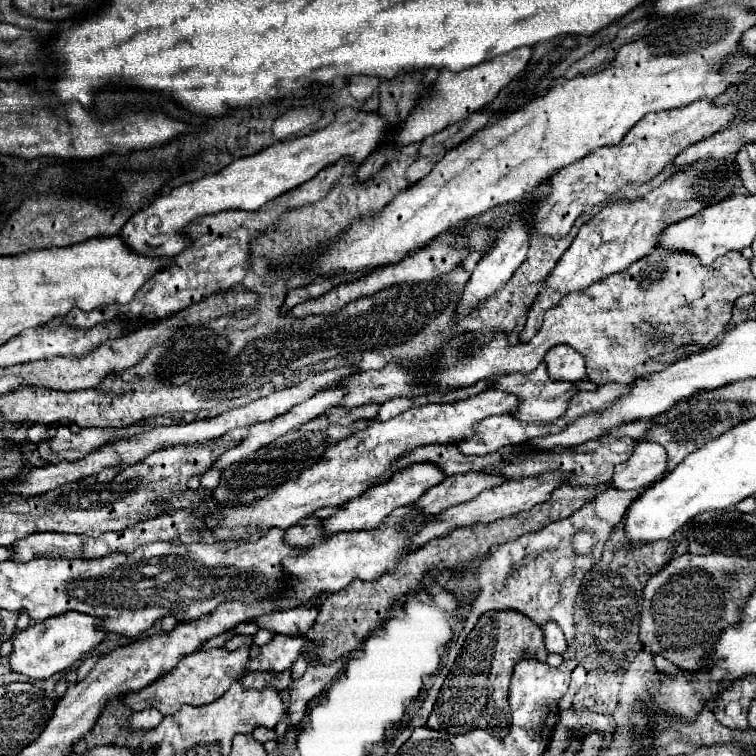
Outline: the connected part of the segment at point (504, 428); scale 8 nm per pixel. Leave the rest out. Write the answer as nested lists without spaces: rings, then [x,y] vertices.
[[[508,414],[504,416],[490,416],[488,420],[480,422],[476,426],[474,436],[468,440],[460,440],[458,450],[464,454],[490,454],[506,446],[522,444],[534,436],[546,436],[558,432],[556,424],[532,424],[532,422],[520,422]]]

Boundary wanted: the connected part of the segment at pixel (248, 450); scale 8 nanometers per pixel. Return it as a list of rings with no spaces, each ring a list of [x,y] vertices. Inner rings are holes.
[[[326,388],[324,392],[318,392],[316,396],[306,400],[304,404],[298,404],[296,408],[290,408],[286,414],[280,414],[280,416],[268,420],[268,422],[250,426],[248,436],[240,444],[236,444],[236,448],[224,452],[224,456],[220,456],[220,460],[216,460],[216,464],[212,468],[224,470],[228,464],[244,460],[246,456],[250,456],[252,452],[256,452],[262,446],[270,444],[278,436],[298,428],[300,424],[306,424],[308,420],[320,416],[328,408],[338,406],[340,400],[344,398],[344,394],[346,394],[344,388]]]

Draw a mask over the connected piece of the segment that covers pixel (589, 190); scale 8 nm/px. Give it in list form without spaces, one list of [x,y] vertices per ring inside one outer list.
[[[712,98],[696,100],[684,108],[648,114],[622,138],[620,144],[598,148],[588,156],[576,160],[576,164],[562,168],[550,178],[550,186],[552,186],[550,196],[540,200],[530,210],[534,232],[542,236],[566,236],[574,220],[582,212],[590,210],[590,206],[610,200],[626,184],[640,186],[648,182],[662,168],[666,168],[684,148],[728,128],[732,122],[738,120],[740,120],[740,112],[736,104],[716,106]]]

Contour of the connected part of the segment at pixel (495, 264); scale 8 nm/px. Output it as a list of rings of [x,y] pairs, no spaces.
[[[508,224],[508,228],[504,228],[504,232],[500,232],[500,236],[496,236],[496,244],[492,246],[492,252],[488,252],[488,256],[484,256],[478,262],[476,270],[472,272],[470,282],[466,284],[464,296],[462,296],[460,304],[458,304],[460,318],[468,316],[480,300],[494,294],[514,274],[514,270],[524,262],[528,246],[530,246],[530,236],[528,236],[528,232],[524,232],[524,224]]]

